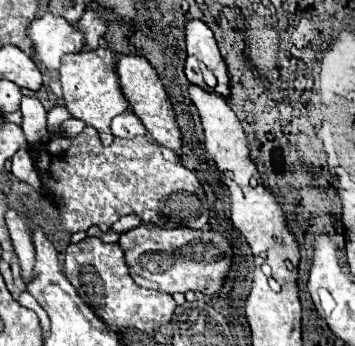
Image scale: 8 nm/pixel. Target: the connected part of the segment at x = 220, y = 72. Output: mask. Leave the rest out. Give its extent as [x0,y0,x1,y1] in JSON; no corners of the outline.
[186,20,230,98]

